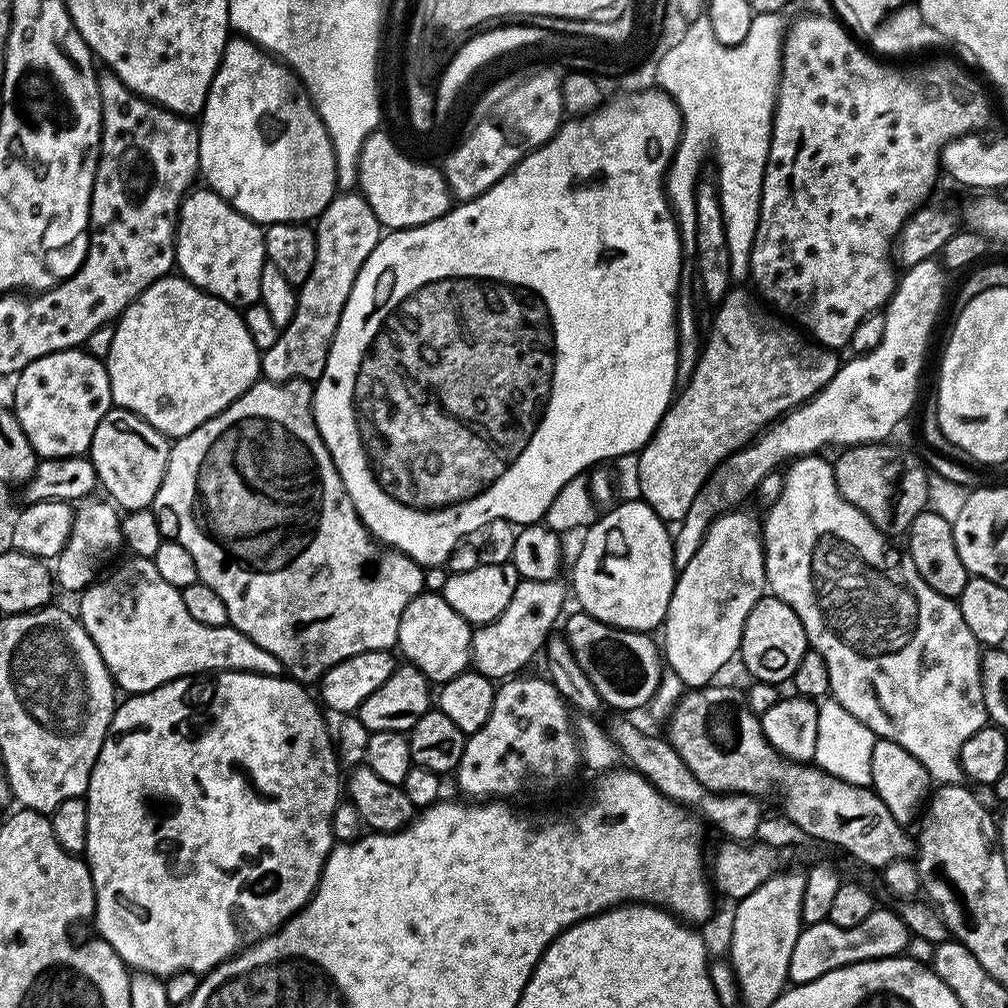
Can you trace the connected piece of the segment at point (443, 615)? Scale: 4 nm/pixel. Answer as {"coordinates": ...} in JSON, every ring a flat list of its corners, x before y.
{"coordinates":[[425,590,419,596,415,596,410,606,406,606,406,610,402,610,402,622,398,622,396,648,399,655,401,657,404,655,403,659,419,670,429,682,443,686,446,682,469,671,472,662,473,631,473,625,469,624,466,618,462,618,462,614,458,614,458,610,454,610,454,606,450,606,450,602,446,602,439,591]]}

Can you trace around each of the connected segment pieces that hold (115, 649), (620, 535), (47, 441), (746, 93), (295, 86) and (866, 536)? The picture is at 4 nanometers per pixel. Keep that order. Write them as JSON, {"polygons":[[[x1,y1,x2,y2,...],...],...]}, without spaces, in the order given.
{"polygons":[[[132,556,106,576,79,593,78,619,121,693,149,692,183,676,213,672,285,675,282,662,270,650,262,650,258,642,246,638,237,628,215,628,197,622,187,612,180,589,158,574,151,558]],[[639,498,624,500,613,512,605,516,603,513,583,533,584,541,572,568,570,588,574,600,576,596,580,603,577,605,595,620,615,628,645,634,651,633,651,628,659,629,678,575,672,553,674,536,668,528,651,506]],[[83,347,67,348,61,352,51,352,23,368,15,377,16,389,12,392,11,411,15,412,30,446,40,458,66,458,85,455,92,447,94,430,98,422,114,406,108,365,101,357,91,356]],[[758,12,750,22,750,34,742,42,734,46,726,46,714,38,714,30,710,30,707,15,689,23,686,35,678,46,673,46,657,66,659,91,665,92,680,108,680,117,684,119,684,130,680,134,680,145,672,158,666,177,668,203,671,204,680,225,680,239,685,253,693,253,697,242,697,210,696,185,702,173,700,163,708,156,708,151,716,151,716,168,720,171,718,187,720,205,726,222,726,242,730,246,730,270,732,279,744,282,749,279,748,267,750,254,754,246,754,234,758,230,758,214,762,198,762,182,768,165,768,151,772,141,772,119,776,113,776,92,780,88,780,51,784,49,786,31,785,17,778,12]],[[233,35,224,48,222,62,214,74,214,82,210,82,208,97,204,103,204,111,198,117,200,130,200,171,199,175,204,176,203,183,212,191,218,193,229,206,238,210,246,218,255,220,261,226,269,224,294,224,297,222,312,222,321,216,326,206,337,195,338,185,336,182,336,159,330,142,330,134,322,122,322,118,316,113,312,105,312,98,308,95,300,79,287,64,273,58,264,49,260,48,251,40,245,40,242,36]],[[823,455,800,456,787,465,784,472,784,485,782,494,777,500,771,501,767,506,768,517,762,520,762,535,764,537,764,565,766,566,767,587,771,595,776,596,786,606,790,606,798,614,802,626,806,630,806,638,811,651,822,654,826,658,826,670,830,670,830,696,837,700,858,722,862,722,879,739,898,742,902,750,910,750,922,766,931,774,937,785,959,784,965,779,964,771,960,765,962,746,973,734,978,734,988,723,986,702,982,698,982,678,980,677,980,654,982,646,970,634,970,626,966,626,966,618,962,618,959,603,951,596,938,594,938,590,930,590,918,574,918,566,914,566,914,558,903,547,896,545,897,541,889,537,870,520,870,518,840,493,836,485,836,469,833,461,823,460]]]}

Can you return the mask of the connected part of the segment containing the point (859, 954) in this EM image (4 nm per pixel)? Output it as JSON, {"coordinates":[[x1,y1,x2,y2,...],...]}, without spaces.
{"coordinates":[[884,906,877,907,876,911,870,914,870,918,865,918,859,926,843,928,834,926,827,919,807,925,801,931,798,942,794,942,791,983,814,982,814,978,822,978,822,974,830,974,830,970,838,970,854,962,901,955,908,945,909,937,908,927,904,925,904,919,900,917,899,911,892,909,891,912]]}

